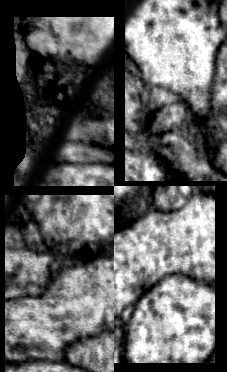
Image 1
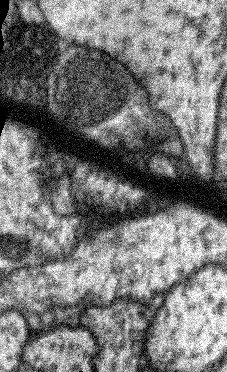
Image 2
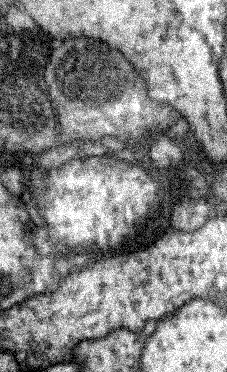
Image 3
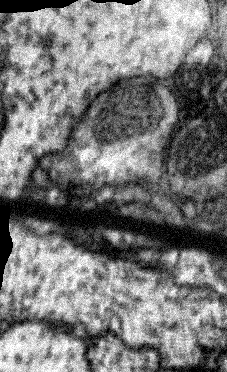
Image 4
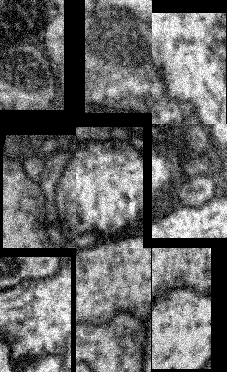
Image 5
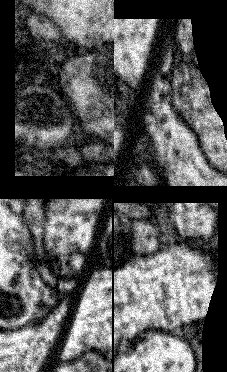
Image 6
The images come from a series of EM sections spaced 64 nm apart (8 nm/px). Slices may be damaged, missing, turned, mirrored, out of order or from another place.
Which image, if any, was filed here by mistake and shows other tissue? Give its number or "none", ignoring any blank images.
none

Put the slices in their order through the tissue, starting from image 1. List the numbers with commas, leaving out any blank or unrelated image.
1, 2, 3, 4, 5, 6

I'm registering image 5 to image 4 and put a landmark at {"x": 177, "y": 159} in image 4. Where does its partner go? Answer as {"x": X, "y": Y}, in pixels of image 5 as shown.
{"x": 45, "y": 82}

